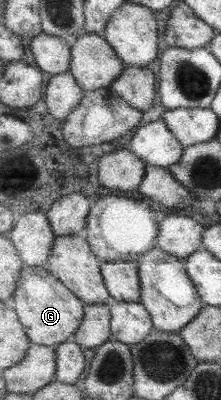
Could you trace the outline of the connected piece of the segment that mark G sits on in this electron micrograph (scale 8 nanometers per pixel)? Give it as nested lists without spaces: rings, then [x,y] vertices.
[[[25,266],[23,276],[19,280],[17,288],[17,306],[19,318],[23,320],[27,334],[31,341],[43,346],[55,347],[73,339],[78,328],[82,326],[82,320],[86,316],[86,305],[70,288],[51,273],[47,266],[33,268]]]

